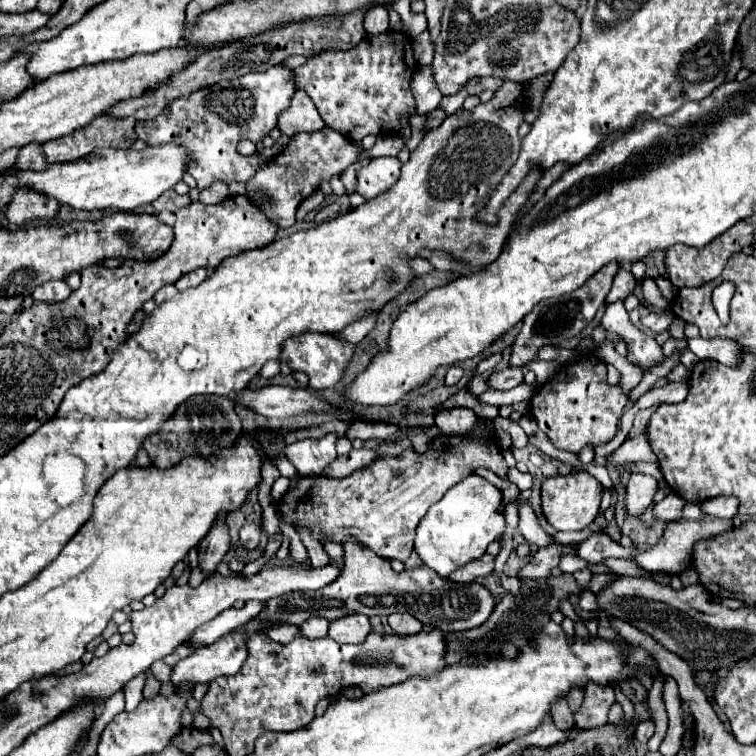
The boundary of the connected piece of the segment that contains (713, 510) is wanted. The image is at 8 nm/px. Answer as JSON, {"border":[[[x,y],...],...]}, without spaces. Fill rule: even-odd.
{"border":[[[722,496],[722,498],[710,498],[702,502],[702,510],[708,516],[716,518],[734,518],[738,512],[738,500],[734,496]]]}

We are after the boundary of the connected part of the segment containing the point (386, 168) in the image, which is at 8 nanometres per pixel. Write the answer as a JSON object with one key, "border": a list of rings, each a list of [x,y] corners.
{"border":[[[372,158],[368,166],[358,172],[356,192],[366,200],[388,192],[400,178],[400,166],[398,158]]]}

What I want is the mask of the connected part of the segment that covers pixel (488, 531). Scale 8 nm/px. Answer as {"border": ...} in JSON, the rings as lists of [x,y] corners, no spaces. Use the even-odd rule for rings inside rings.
{"border":[[[470,474],[452,486],[440,502],[436,502],[416,528],[416,554],[422,564],[432,568],[440,578],[448,578],[454,570],[478,560],[490,542],[504,532],[504,500],[502,492],[482,476]]]}

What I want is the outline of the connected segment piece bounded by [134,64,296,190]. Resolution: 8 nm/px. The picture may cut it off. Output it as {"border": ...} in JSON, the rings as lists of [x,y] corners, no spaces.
{"border":[[[282,64],[272,66],[266,72],[252,72],[230,82],[218,82],[190,96],[180,96],[168,104],[170,112],[158,118],[136,122],[136,136],[148,146],[156,142],[178,142],[194,152],[194,162],[190,164],[190,174],[198,182],[198,190],[208,188],[214,182],[246,182],[250,174],[258,168],[262,158],[242,158],[236,144],[242,138],[260,142],[276,126],[278,114],[290,104],[294,94],[292,72]]]}

